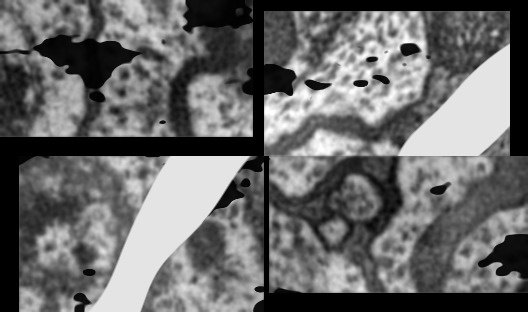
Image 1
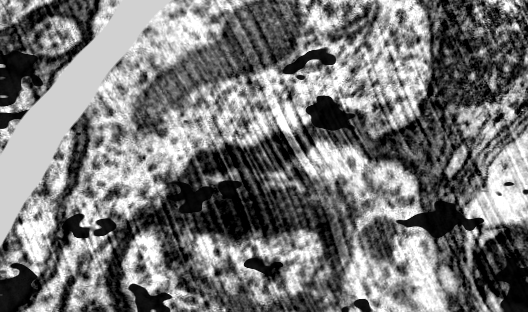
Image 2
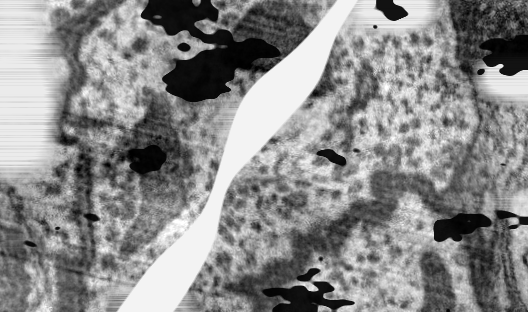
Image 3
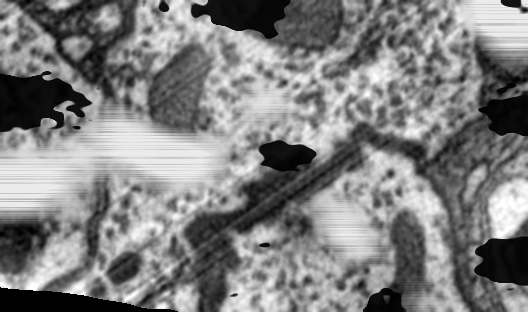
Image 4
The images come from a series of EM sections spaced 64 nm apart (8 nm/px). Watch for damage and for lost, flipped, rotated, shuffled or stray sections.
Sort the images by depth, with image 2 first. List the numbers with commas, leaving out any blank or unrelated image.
2, 1, 4, 3

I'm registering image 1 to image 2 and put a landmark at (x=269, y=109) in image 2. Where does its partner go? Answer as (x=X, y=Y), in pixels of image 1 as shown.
(x=269, y=104)

